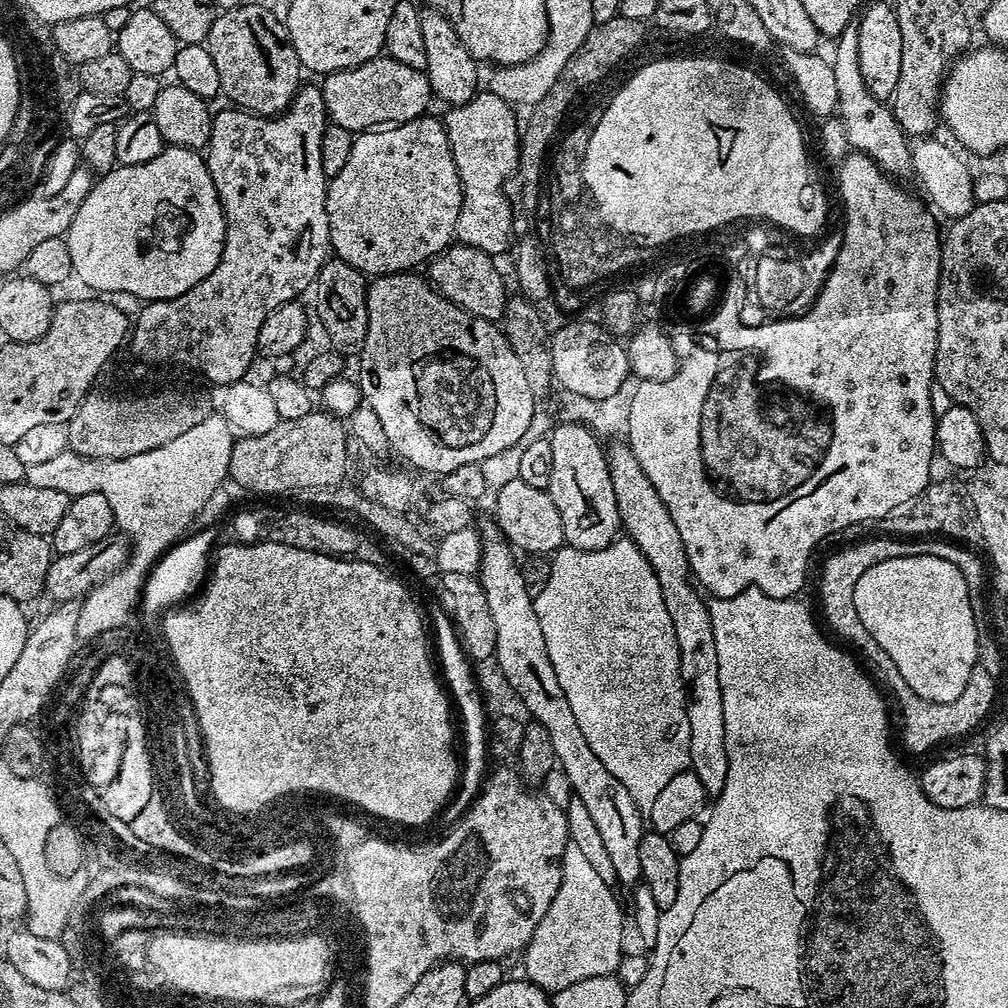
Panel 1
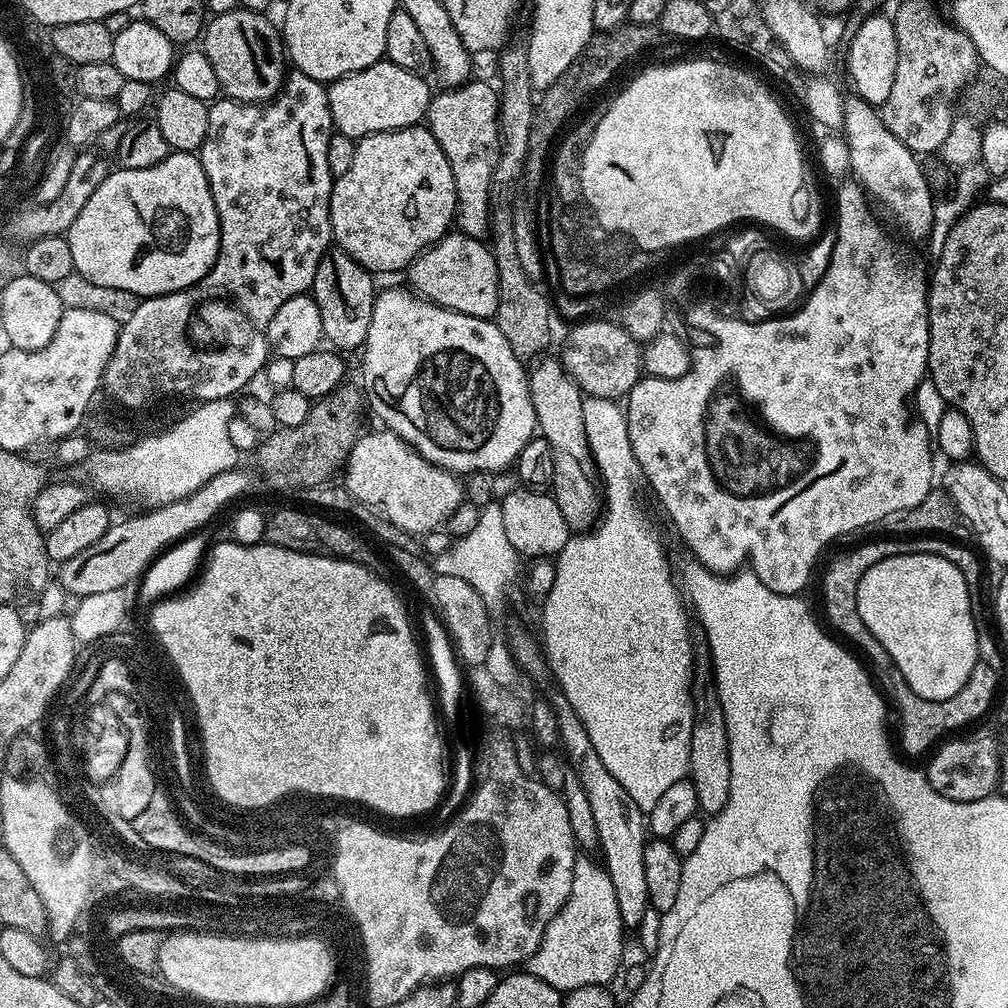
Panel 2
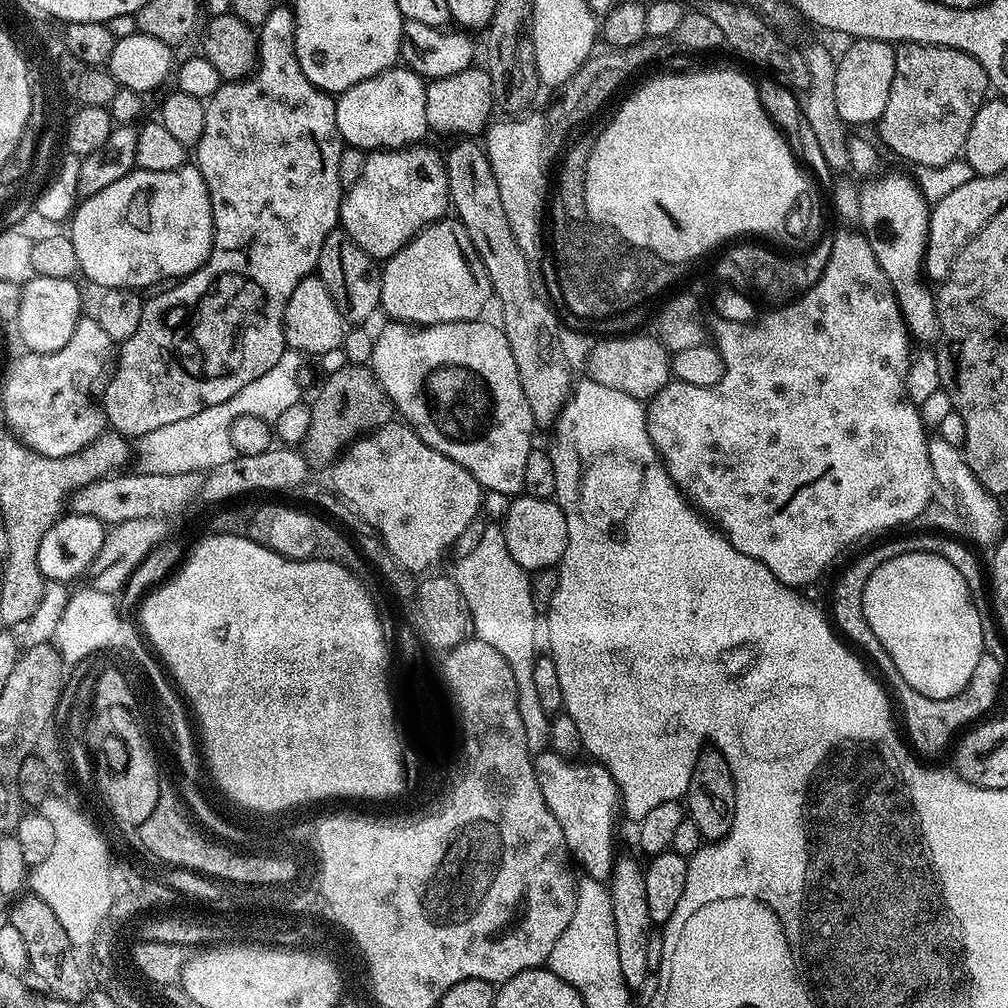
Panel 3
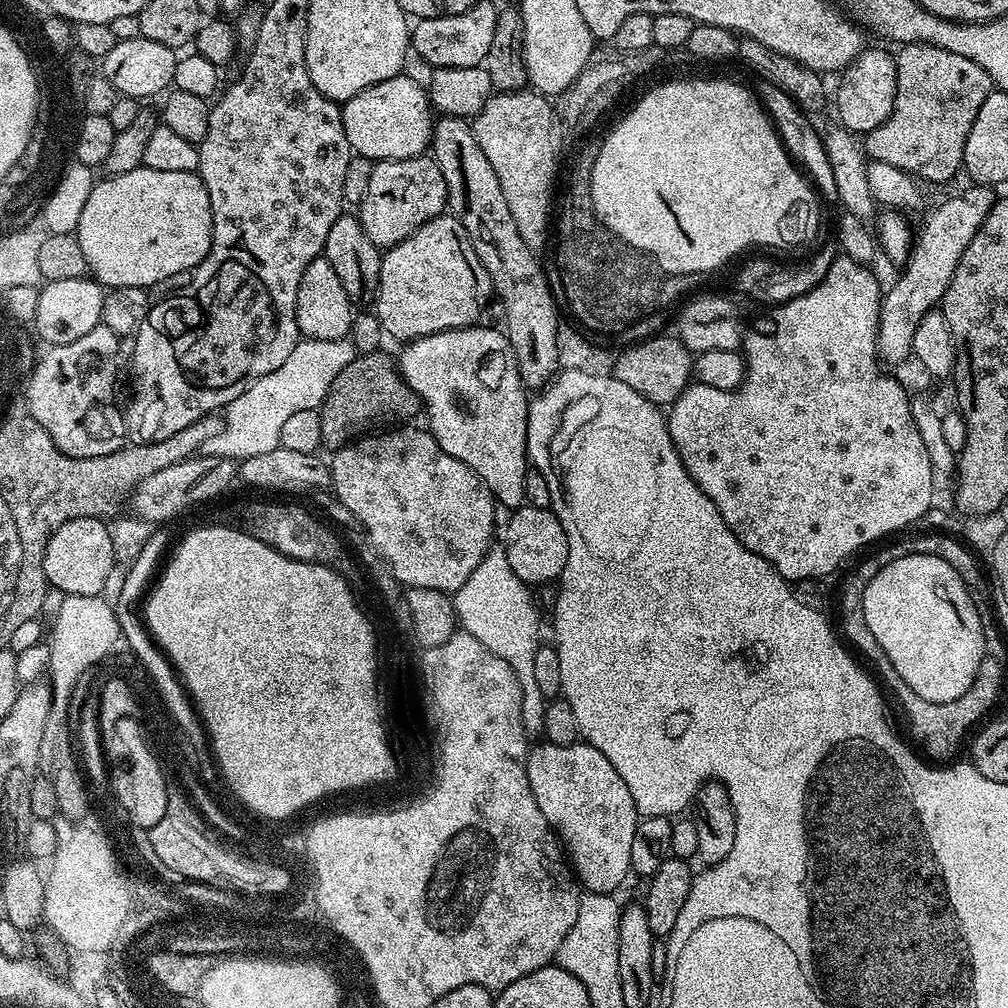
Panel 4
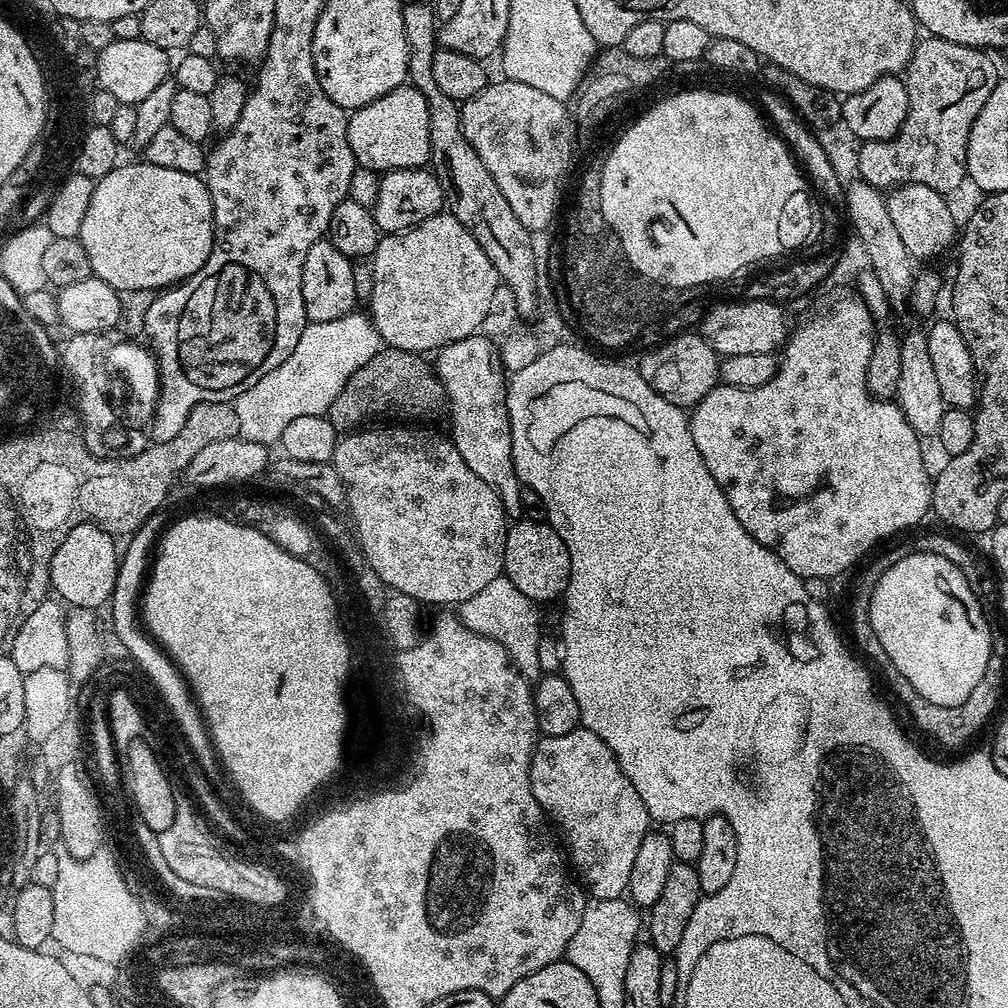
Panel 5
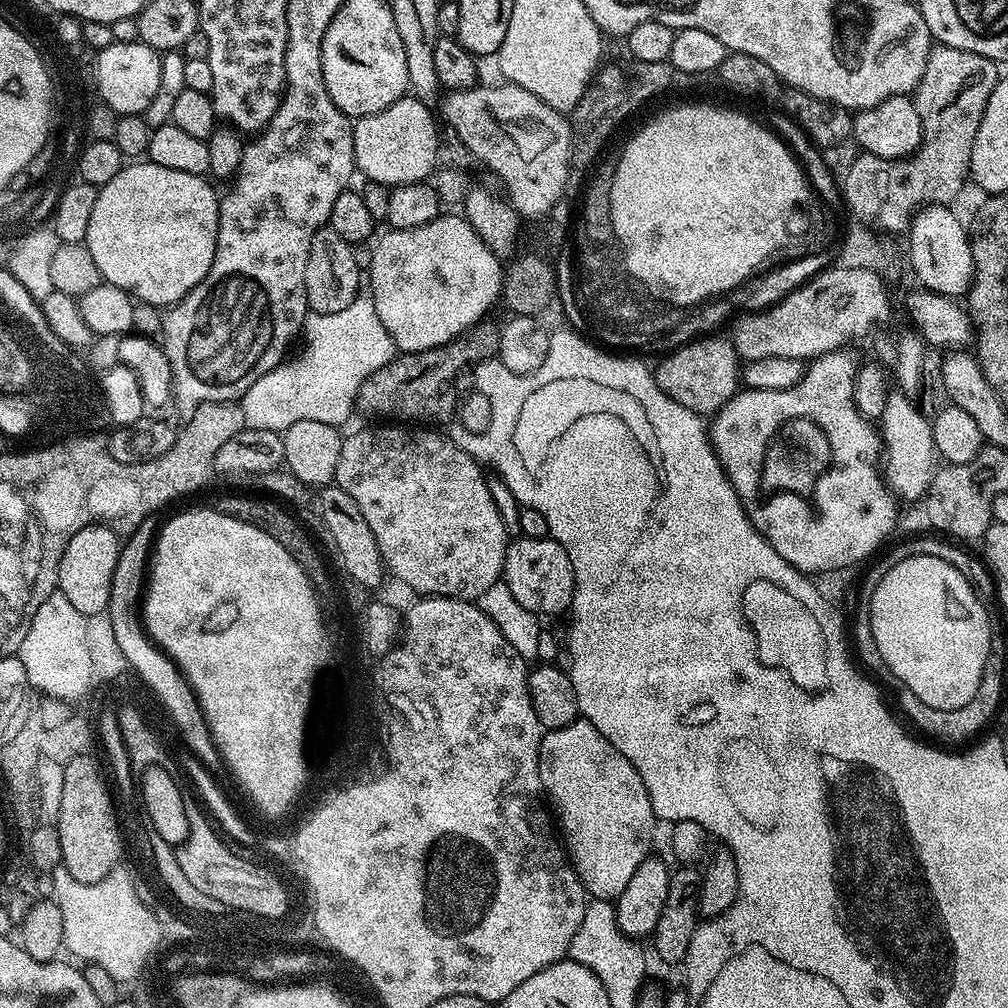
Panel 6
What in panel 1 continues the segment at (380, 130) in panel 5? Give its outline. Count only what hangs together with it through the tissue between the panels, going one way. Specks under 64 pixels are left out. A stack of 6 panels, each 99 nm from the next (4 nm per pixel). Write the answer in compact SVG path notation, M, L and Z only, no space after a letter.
M387 54L341 72L329 72L323 80L322 91L329 121L353 134L404 124L425 115L429 111L428 103L434 100L432 87L423 72L402 66L402 62Z

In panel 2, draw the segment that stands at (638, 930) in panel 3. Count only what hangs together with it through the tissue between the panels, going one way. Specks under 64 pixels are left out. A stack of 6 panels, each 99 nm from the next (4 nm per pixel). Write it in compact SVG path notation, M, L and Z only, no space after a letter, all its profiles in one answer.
M552 690L549 696L546 696L547 704L556 714L556 727L558 729L559 747L564 747L563 755L572 759L570 768L576 772L578 781L582 784L582 789L586 792L587 801L590 802L591 813L594 814L594 821L597 827L599 842L599 851L604 852L604 860L602 859L602 867L604 871L610 874L610 883L614 885L614 895L618 898L618 914L621 915L621 922L625 929L635 930L639 928L642 922L642 914L646 914L648 909L648 895L646 894L646 862L644 861L644 845L646 843L646 816L638 806L632 804L632 800L626 794L626 790L622 790L622 786L618 786L618 778L614 778L614 774L610 774L610 770L606 770L606 766L602 766L602 758L598 758L598 754L594 750L594 746L590 742L590 734L586 734L586 730L582 726L582 722L578 718L578 714L574 714L574 710L570 706L570 702L566 702L566 698L558 690Z

